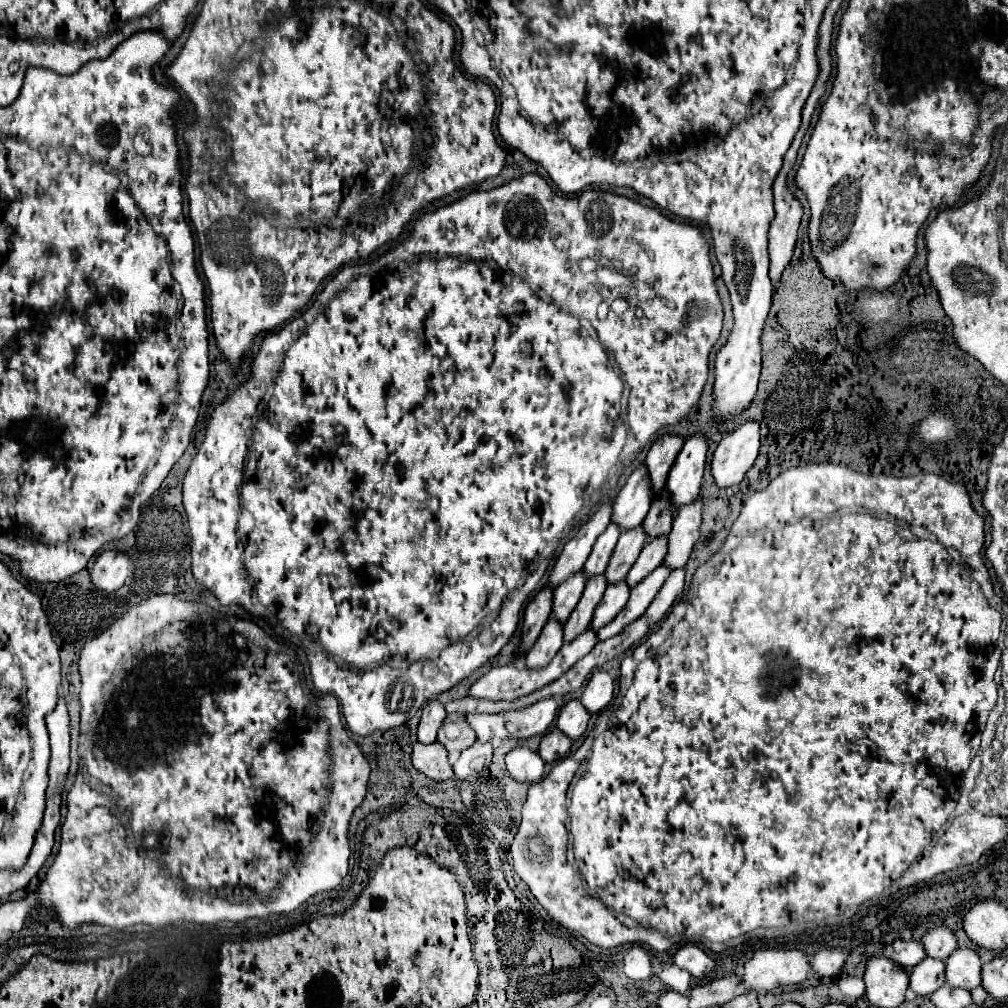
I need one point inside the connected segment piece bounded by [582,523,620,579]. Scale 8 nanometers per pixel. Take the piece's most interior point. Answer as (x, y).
(603, 548)

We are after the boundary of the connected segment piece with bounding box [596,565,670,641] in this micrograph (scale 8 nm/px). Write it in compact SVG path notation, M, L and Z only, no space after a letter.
M662 565L658 569L654 569L642 583L638 583L632 591L630 591L630 599L626 603L626 607L616 615L614 621L610 621L606 627L602 627L596 633L598 641L606 641L614 635L618 635L626 625L630 625L632 621L636 621L652 603L652 599L656 597L656 593L660 591L660 587L664 585L666 577L670 575L670 571Z

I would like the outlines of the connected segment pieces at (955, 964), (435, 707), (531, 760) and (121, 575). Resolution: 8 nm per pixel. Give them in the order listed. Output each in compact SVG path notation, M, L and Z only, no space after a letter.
M956 949L946 961L946 985L972 991L982 981L980 971L980 957L972 949Z
M430 701L426 703L426 707L422 709L422 719L418 725L418 741L428 745L436 741L436 733L440 729L440 725L446 719L446 711L444 705L440 701Z
M522 745L506 755L506 769L514 781L540 781L544 773L544 761Z
M104 551L90 569L90 581L100 591L116 591L126 583L130 557L118 551Z

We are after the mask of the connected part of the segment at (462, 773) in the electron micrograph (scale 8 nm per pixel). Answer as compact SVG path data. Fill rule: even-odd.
M474 743L472 747L468 747L458 761L454 763L454 775L458 779L468 779L468 777L476 777L480 775L484 769L488 769L492 761L492 745L490 743Z

